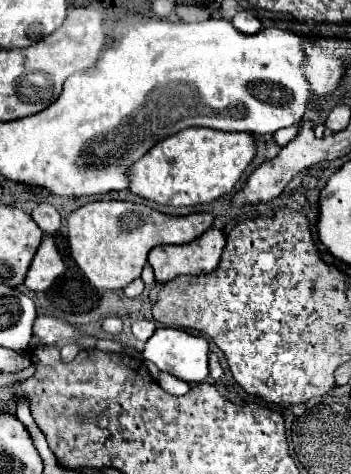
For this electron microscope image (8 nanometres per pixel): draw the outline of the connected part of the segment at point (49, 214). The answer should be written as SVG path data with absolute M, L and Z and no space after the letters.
M38 204L32 212L32 218L46 234L56 234L60 228L60 214L50 204Z

